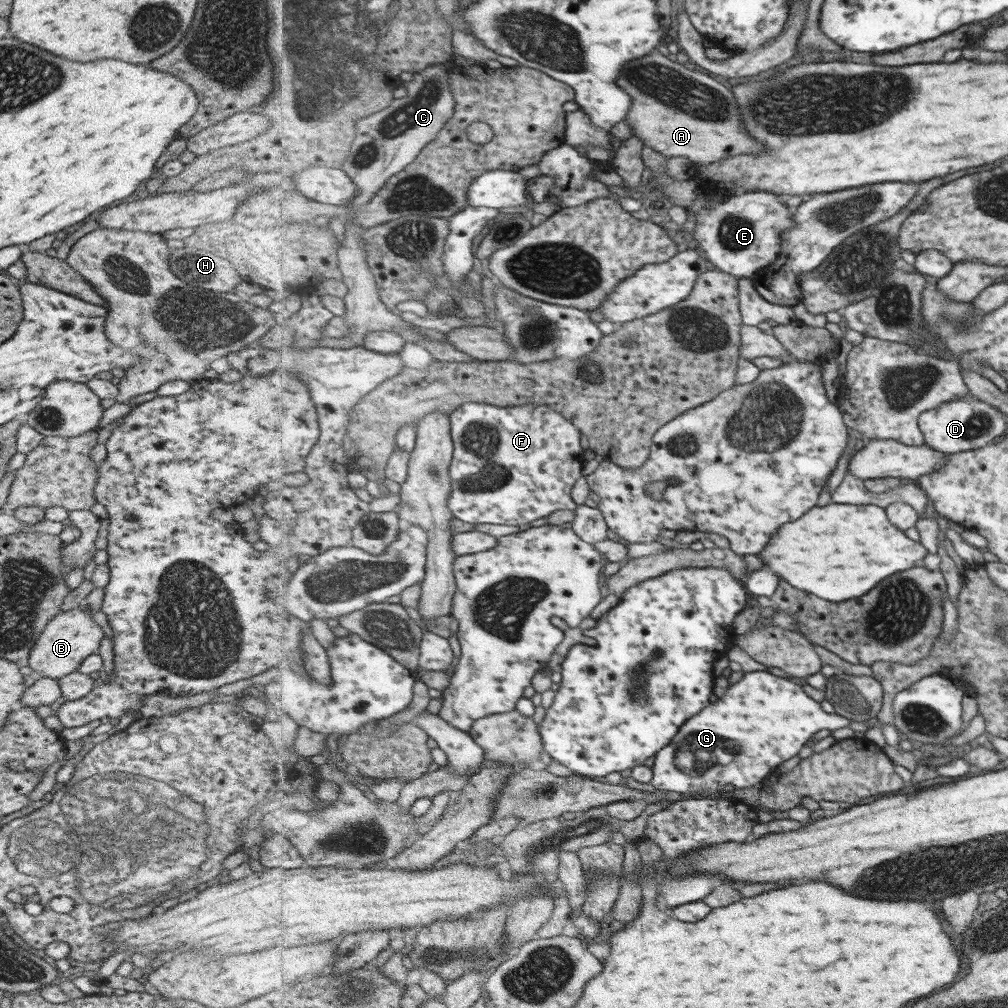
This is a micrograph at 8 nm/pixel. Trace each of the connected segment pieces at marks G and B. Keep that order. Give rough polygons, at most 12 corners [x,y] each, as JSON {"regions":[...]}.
{"regions":[[[749,672],[661,750],[652,784],[752,788],[853,722]],[[82,608],[58,612],[28,655],[36,678],[62,678],[104,631]]]}

